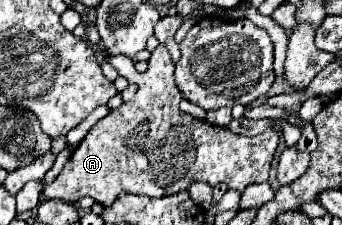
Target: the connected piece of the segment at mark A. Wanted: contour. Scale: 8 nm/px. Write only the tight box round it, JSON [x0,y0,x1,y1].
[43,44,279,206]

